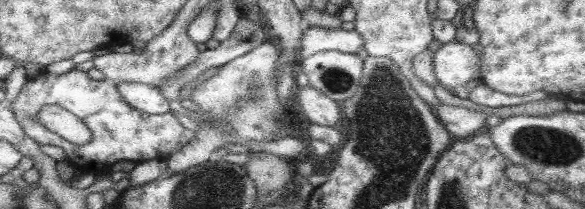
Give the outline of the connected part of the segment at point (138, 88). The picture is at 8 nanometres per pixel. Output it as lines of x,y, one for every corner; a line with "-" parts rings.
121,82
114,85
120,98
133,109
146,114
162,114
167,111
167,100
153,86
142,83

